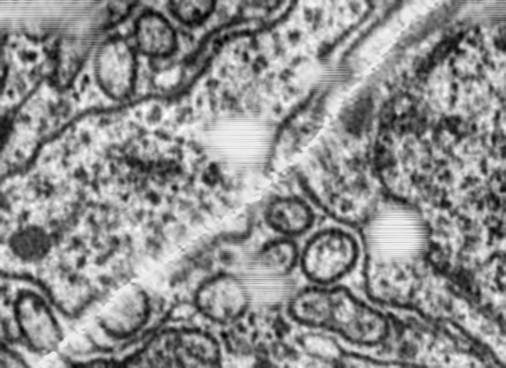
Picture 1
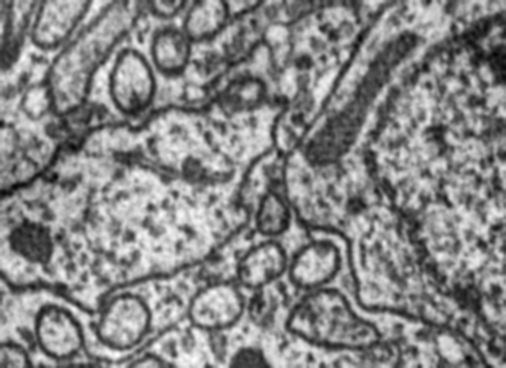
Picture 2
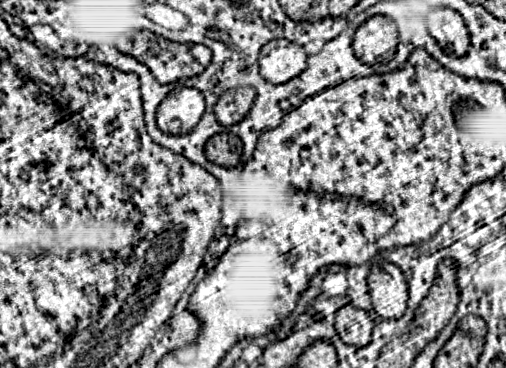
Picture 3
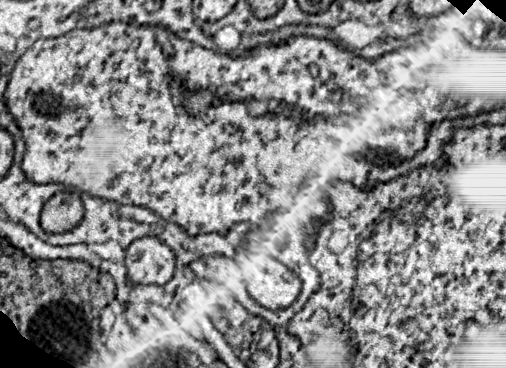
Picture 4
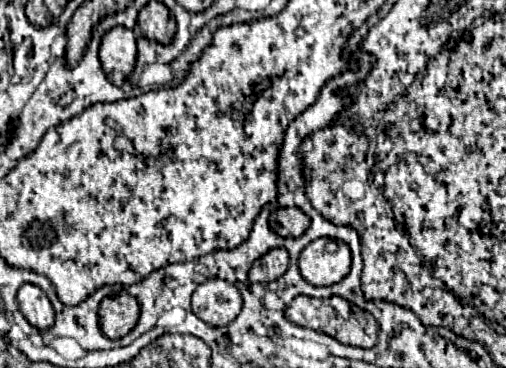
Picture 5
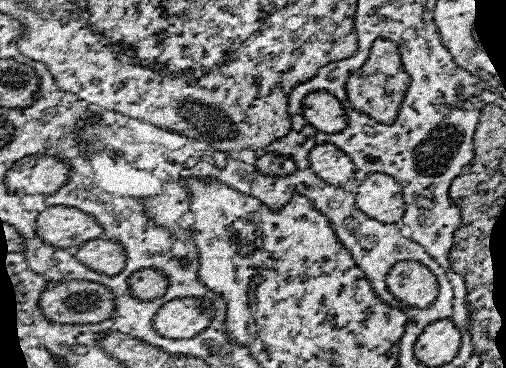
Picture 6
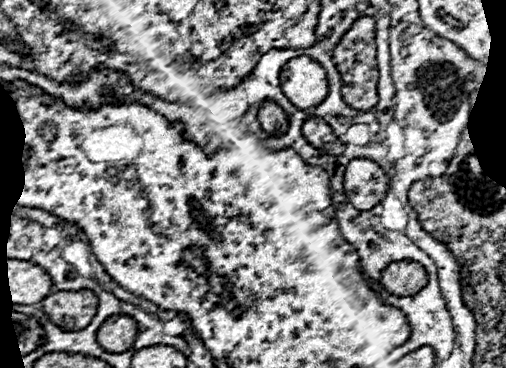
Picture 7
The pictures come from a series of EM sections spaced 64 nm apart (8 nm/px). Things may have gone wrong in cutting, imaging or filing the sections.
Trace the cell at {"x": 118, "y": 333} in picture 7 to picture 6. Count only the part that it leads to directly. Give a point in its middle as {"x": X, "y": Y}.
{"x": 146, "y": 284}

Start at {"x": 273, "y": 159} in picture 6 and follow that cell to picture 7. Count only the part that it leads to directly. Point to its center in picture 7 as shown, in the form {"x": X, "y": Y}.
{"x": 273, "y": 118}

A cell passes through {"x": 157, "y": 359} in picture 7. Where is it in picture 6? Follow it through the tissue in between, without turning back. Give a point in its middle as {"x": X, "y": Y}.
{"x": 180, "y": 317}

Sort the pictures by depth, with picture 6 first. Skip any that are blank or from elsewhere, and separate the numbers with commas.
6, 2, 3, 1, 5, 4, 7

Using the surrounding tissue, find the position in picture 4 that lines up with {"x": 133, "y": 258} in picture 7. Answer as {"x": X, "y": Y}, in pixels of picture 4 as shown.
{"x": 302, "y": 59}

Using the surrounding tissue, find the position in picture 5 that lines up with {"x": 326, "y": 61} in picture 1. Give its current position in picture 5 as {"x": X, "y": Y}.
{"x": 332, "y": 55}

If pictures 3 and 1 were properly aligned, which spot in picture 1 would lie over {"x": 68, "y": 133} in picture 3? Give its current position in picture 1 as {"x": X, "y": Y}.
{"x": 440, "y": 244}

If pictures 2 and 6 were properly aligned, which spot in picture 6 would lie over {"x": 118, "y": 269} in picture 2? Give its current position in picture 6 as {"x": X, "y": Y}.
{"x": 360, "y": 302}

